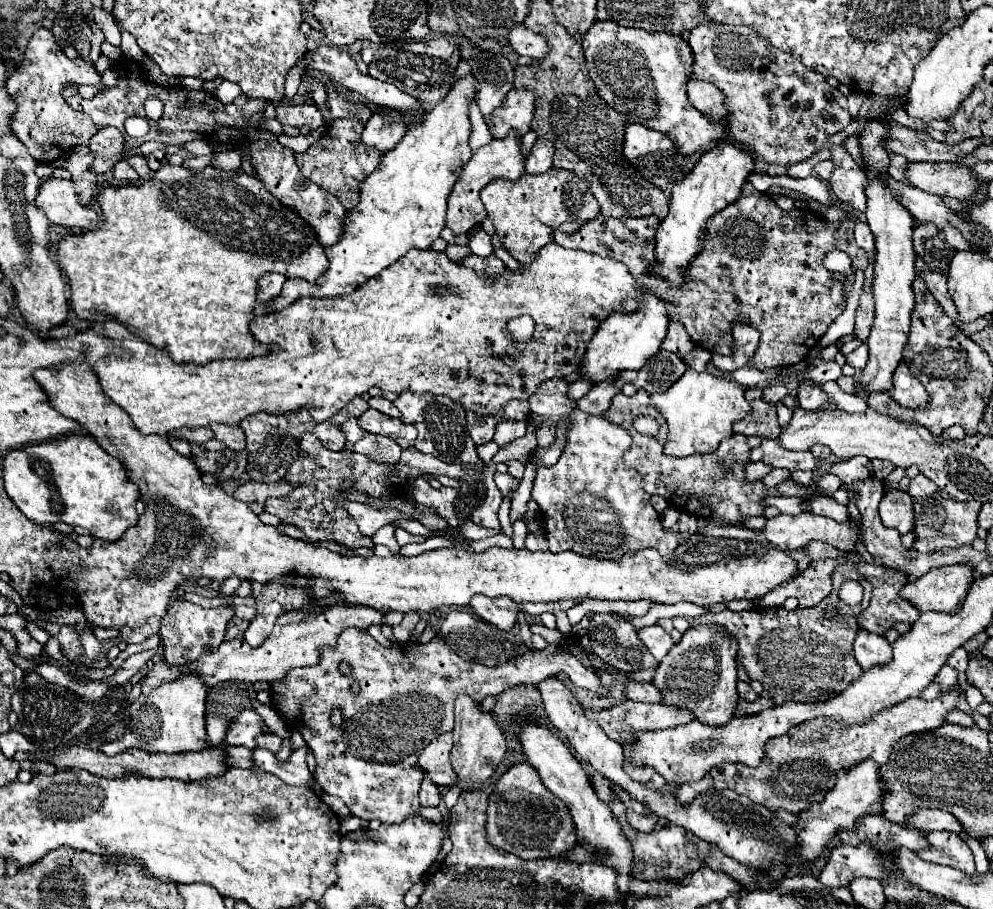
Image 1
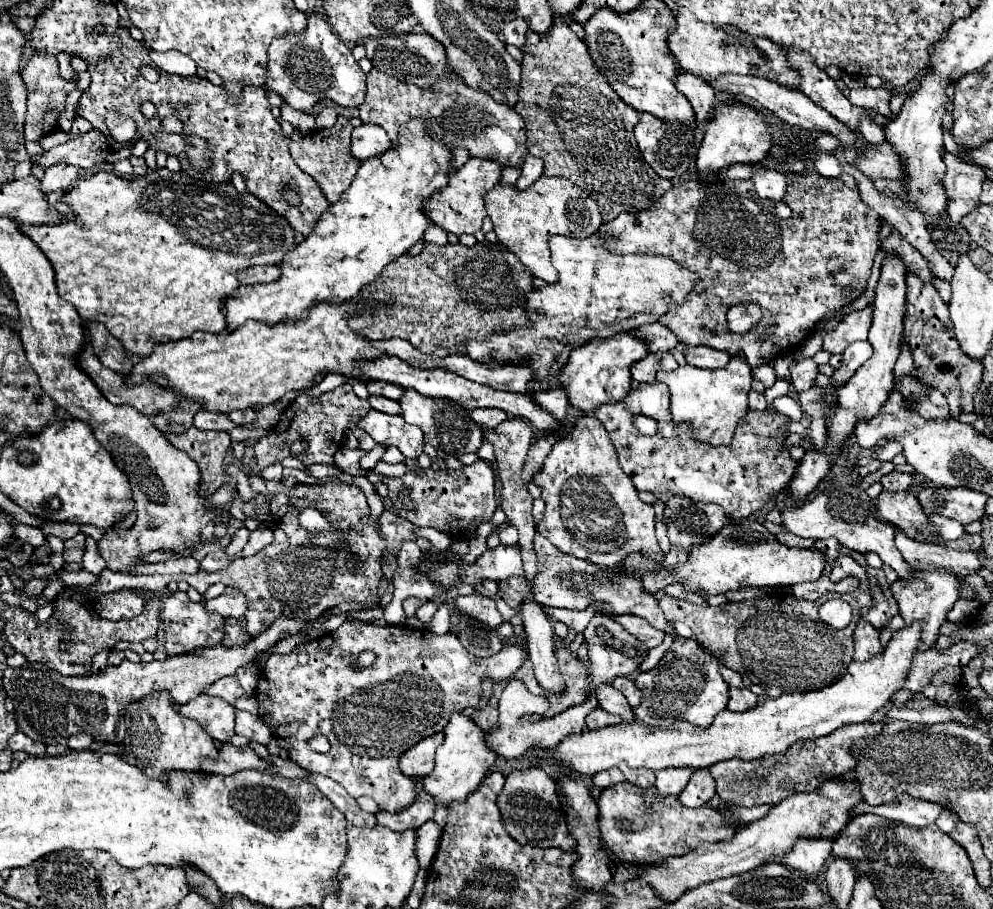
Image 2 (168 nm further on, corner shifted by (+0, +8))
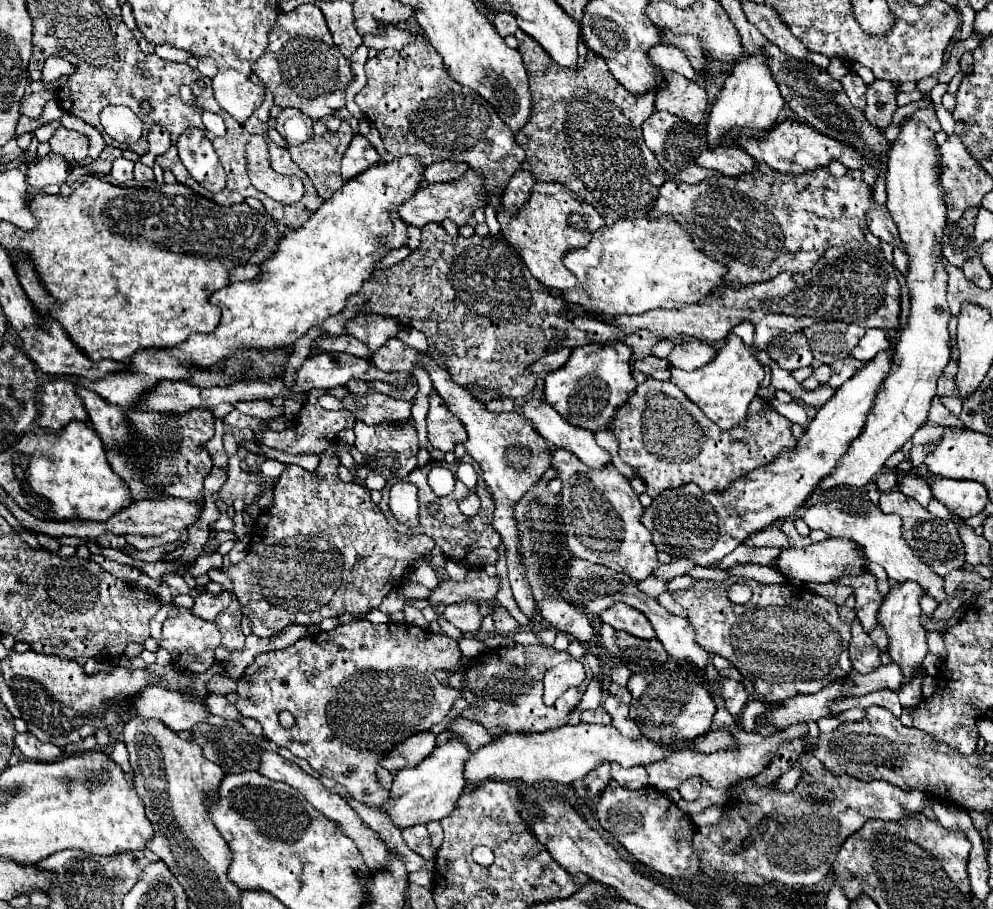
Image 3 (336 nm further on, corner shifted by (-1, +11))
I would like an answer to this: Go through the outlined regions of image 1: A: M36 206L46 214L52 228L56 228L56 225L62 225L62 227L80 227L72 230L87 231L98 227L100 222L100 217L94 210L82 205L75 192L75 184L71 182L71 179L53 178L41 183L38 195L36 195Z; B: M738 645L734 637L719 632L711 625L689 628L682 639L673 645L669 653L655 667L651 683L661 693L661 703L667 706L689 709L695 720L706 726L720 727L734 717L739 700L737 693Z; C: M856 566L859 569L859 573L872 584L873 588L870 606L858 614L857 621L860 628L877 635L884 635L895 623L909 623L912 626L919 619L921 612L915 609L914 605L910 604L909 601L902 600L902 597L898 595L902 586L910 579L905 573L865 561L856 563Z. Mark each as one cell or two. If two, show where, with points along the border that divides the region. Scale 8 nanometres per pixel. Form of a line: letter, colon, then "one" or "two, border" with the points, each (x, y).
A: one
B: one
C: one

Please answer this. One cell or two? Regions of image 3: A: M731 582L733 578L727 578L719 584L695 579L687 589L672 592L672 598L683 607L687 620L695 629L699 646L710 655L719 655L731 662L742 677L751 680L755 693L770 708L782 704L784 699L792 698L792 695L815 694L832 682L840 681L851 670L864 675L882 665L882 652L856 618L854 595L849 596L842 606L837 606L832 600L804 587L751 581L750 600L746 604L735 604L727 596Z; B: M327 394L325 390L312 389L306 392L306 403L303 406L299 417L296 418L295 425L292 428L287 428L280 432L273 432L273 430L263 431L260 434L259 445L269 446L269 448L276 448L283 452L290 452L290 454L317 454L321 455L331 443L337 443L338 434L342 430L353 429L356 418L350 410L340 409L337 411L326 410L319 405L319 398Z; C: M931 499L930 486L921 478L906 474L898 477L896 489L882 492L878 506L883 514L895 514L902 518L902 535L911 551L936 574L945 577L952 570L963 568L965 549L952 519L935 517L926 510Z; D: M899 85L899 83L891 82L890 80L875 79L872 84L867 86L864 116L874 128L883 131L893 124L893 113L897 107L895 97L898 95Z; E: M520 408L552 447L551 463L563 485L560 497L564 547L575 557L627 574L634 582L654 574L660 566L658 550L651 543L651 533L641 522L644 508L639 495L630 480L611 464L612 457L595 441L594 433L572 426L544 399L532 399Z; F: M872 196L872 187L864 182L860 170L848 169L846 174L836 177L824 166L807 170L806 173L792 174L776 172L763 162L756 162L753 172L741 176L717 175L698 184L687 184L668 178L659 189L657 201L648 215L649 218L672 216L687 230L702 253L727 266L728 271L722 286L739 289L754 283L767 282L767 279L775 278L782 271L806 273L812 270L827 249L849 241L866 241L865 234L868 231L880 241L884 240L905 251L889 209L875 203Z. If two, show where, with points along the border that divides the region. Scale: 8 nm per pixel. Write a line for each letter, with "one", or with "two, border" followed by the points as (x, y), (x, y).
A: two, border (855, 618), (850, 622), (850, 638), (847, 649), (852, 669)
B: one
C: two, border (896, 489), (915, 499), (925, 509)
D: one
E: two, border (552, 447), (567, 449), (590, 467), (601, 468), (608, 463), (610, 464)
F: two, border (873, 199), (870, 207), (865, 212), (868, 230)

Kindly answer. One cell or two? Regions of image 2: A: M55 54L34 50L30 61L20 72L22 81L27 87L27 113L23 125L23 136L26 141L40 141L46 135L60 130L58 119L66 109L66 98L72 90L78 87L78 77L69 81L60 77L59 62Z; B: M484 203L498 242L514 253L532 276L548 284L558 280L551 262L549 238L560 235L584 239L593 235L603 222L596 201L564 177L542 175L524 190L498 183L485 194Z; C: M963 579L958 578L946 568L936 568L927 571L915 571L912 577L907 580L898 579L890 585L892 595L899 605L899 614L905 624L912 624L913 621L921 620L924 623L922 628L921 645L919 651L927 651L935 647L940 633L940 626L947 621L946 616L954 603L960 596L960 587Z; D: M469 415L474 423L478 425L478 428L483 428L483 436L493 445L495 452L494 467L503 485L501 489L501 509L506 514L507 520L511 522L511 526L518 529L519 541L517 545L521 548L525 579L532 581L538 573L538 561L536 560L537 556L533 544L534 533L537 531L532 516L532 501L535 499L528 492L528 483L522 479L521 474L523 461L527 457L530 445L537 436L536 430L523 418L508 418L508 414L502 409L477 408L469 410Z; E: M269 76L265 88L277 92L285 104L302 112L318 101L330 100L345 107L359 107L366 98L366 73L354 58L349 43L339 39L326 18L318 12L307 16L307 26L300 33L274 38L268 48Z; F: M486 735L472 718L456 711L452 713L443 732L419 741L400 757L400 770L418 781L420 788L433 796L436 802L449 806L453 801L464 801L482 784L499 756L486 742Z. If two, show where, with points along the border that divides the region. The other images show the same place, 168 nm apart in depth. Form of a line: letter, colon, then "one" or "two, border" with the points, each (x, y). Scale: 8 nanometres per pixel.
A: one
B: one
C: one
D: two, border (509, 418), (503, 420), (495, 428), (483, 429)
E: one
F: two, border (443, 732), (444, 738), (435, 749), (434, 766), (419, 782)

